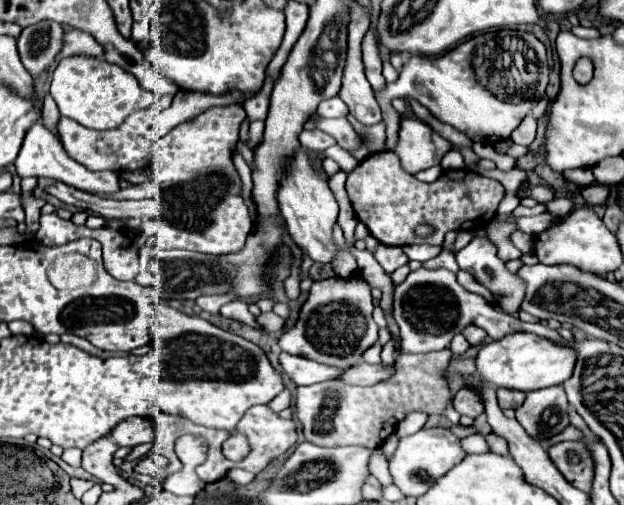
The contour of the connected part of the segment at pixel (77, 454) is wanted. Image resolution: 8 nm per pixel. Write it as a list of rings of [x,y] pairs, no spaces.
[[[68,448],[68,450],[64,450],[62,460],[64,460],[66,464],[70,464],[72,468],[78,468],[78,466],[80,466],[80,460],[82,460],[82,450],[78,450],[78,448]]]

